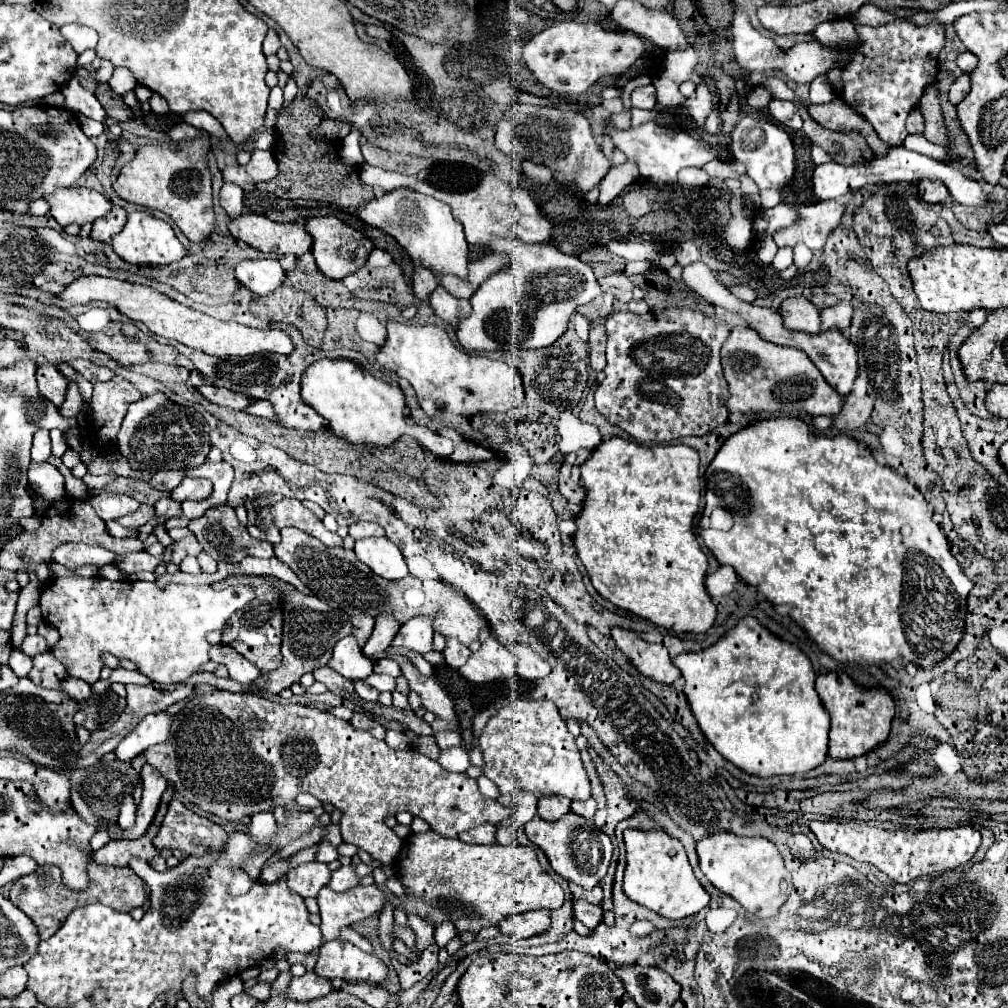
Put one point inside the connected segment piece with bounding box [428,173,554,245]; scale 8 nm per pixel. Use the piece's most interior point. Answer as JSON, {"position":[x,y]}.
{"position":[495,207]}

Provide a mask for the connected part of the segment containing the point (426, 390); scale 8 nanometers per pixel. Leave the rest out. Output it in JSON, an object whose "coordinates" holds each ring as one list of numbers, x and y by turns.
{"coordinates":[[388,319,386,343,376,353,378,365,404,377,416,391,420,407,430,417,466,415,494,411,504,413,520,407,524,401,522,373,504,363,478,353,466,353,452,343,448,333,438,325,412,325]]}

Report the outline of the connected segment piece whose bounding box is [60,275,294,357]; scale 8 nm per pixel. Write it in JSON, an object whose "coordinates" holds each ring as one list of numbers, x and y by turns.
{"coordinates":[[88,275,88,277,80,277,74,283,70,283,60,293,60,297,72,305,84,305,84,303,94,301,94,299,108,301,108,303,116,305,126,317,142,321,152,333,166,337,166,339,180,341,180,343,194,347,194,349,202,349,214,357,230,357,230,355,244,357,244,355,254,355,260,351,286,355,286,353,294,351,294,343,292,343,290,335,282,329,256,329,256,327,234,323,234,321,220,321,220,319,214,319,202,311,196,311,192,307,182,305,182,303,170,299,168,295,164,295,152,287,144,287,138,283]]}

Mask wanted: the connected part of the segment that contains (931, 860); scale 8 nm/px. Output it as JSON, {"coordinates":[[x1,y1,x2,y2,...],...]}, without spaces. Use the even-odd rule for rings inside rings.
{"coordinates":[[812,821,812,833,830,851,850,855,856,861,870,863,884,871,896,883,910,883,920,875,948,871,958,865,968,863,980,843,982,835,976,827,956,827,956,829,882,829,870,823,838,823,838,821]]}

